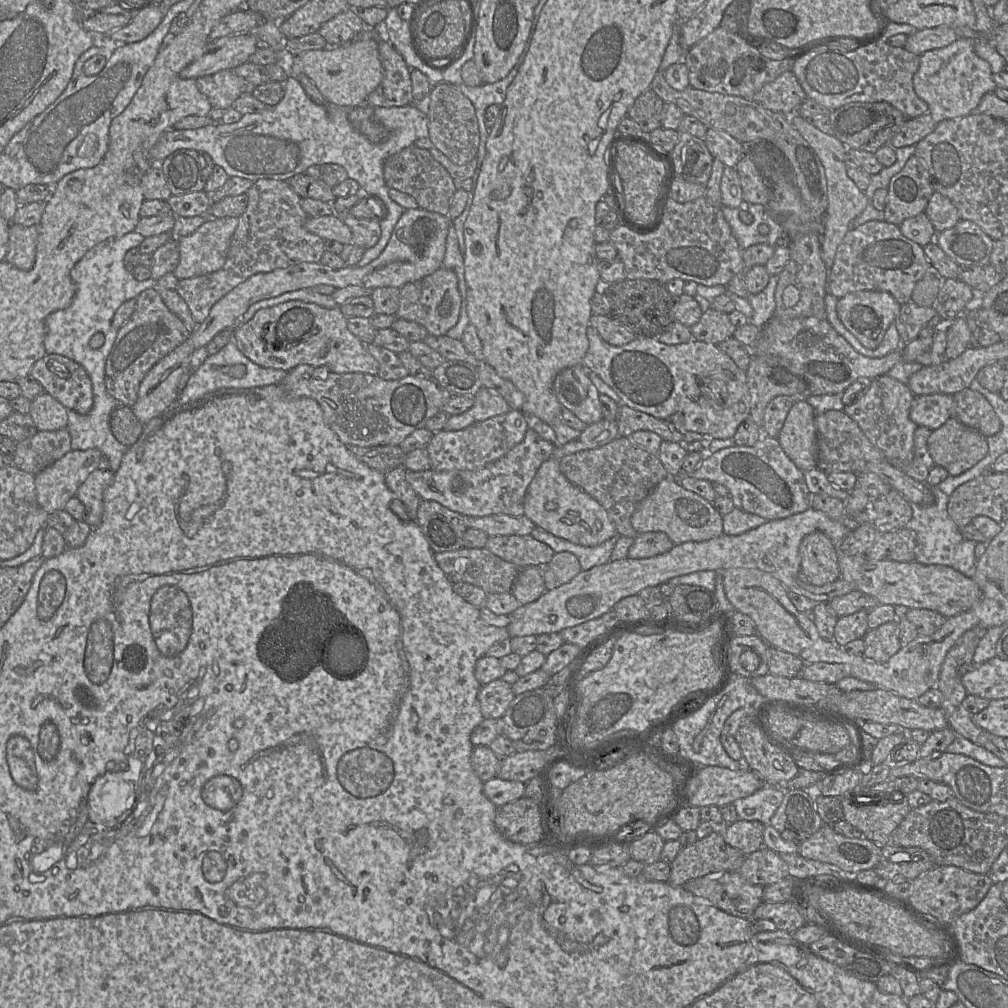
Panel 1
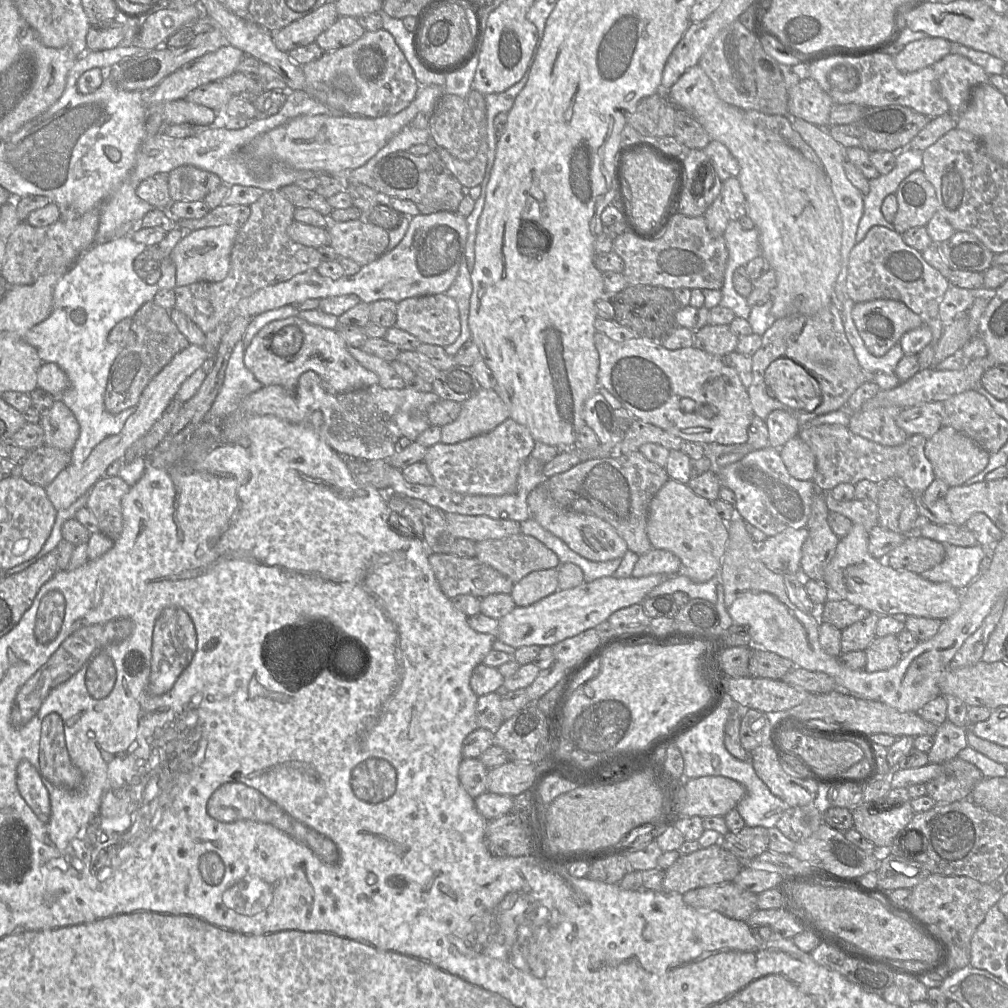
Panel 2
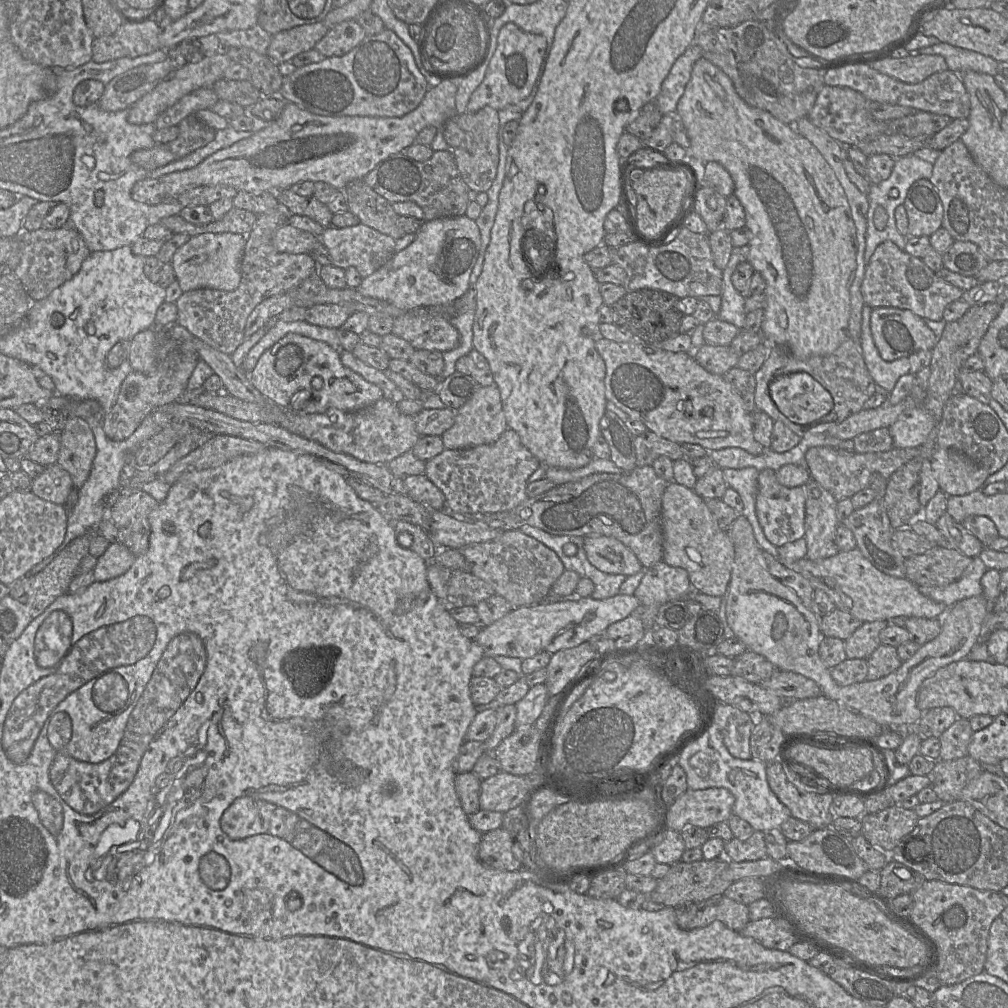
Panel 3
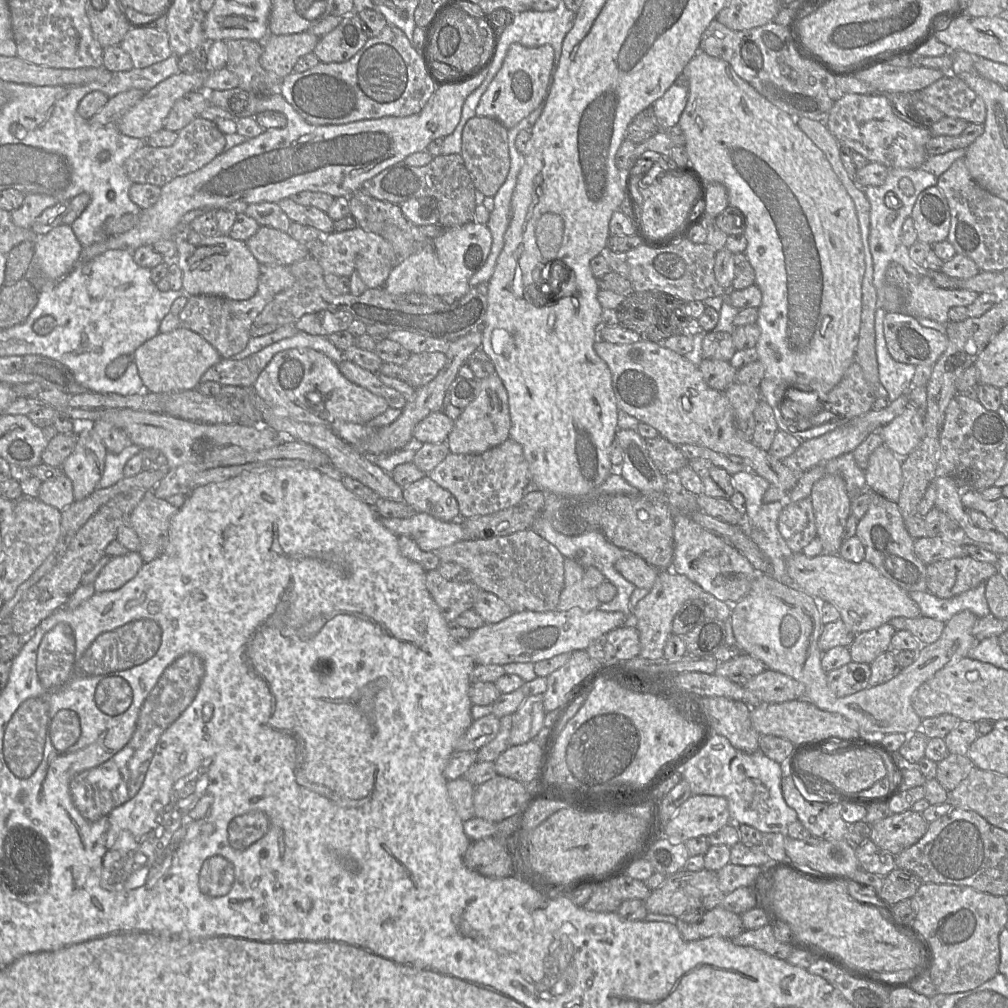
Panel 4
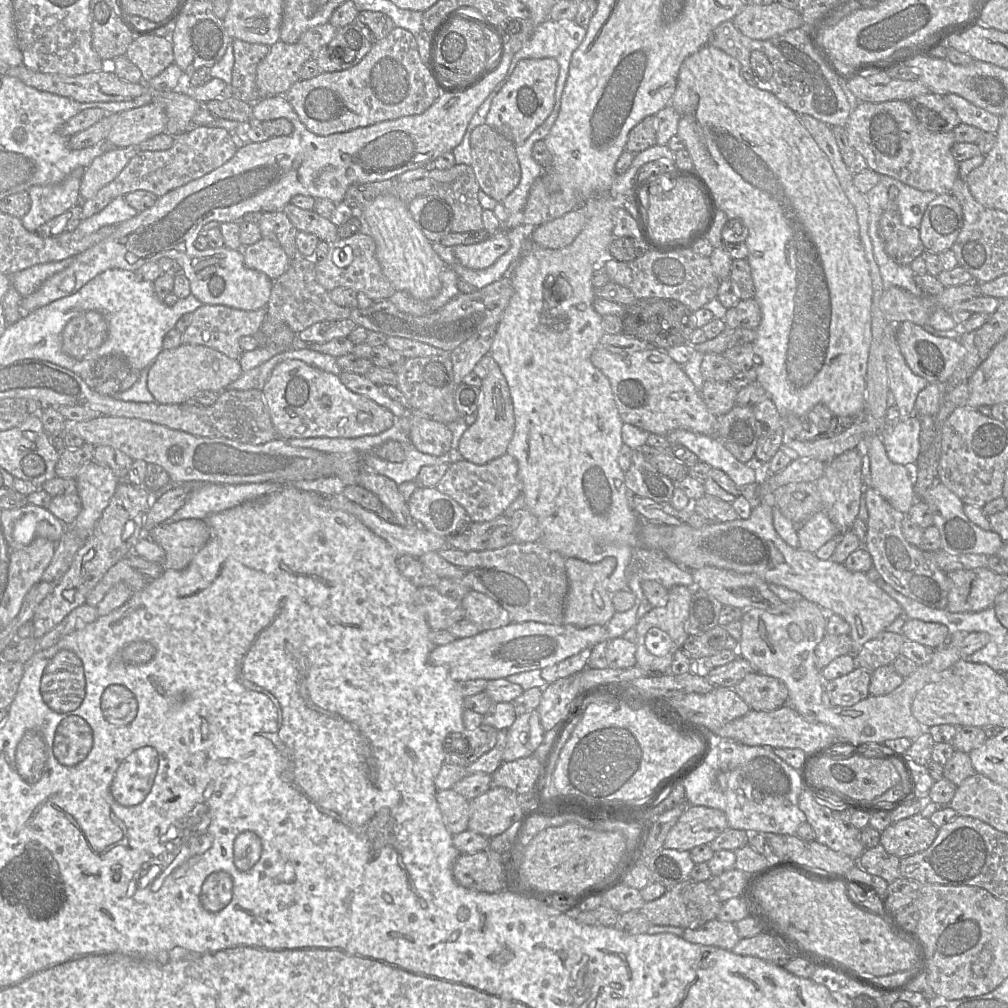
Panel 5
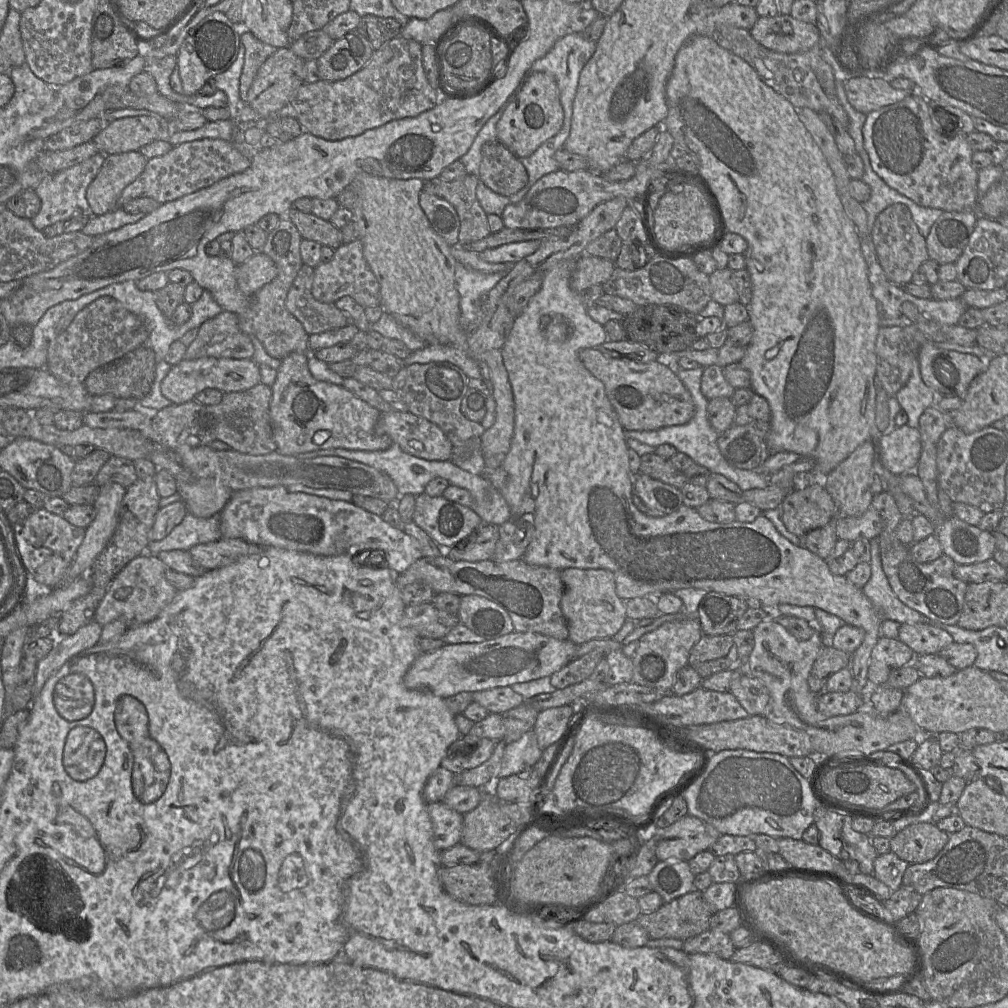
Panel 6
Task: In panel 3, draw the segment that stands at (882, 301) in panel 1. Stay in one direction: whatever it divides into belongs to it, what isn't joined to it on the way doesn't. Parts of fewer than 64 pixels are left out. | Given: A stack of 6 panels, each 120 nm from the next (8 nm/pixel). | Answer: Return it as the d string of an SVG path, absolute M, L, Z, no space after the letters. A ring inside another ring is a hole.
M893 307L873 308L870 314L870 329L880 356L885 361L893 361L923 350L932 350L937 338L924 320L910 310Z

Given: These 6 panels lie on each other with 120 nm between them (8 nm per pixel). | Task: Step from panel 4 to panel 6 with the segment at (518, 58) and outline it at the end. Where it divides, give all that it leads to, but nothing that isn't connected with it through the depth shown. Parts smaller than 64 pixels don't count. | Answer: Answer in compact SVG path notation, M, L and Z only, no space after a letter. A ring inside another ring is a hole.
M528 73L518 87L516 96L509 99L505 105L505 111L496 125L498 140L519 159L532 155L563 126L564 113L560 103L559 89L551 73Z

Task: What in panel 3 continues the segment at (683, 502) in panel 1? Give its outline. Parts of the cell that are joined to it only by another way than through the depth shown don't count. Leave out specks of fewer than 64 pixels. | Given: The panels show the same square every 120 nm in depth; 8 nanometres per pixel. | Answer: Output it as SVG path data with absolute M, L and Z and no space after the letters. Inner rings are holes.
M675 481L668 482L662 496L661 524L663 561L670 566L684 568L698 591L723 596L728 590L735 551L726 528L719 525L706 501L693 489Z

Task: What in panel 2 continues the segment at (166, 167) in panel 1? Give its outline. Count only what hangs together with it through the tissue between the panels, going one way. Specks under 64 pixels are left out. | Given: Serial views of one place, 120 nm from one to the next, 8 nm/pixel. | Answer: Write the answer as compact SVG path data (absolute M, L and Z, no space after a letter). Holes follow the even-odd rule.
M192 165L179 166L167 174L172 201L199 201L216 190L223 181L214 173Z

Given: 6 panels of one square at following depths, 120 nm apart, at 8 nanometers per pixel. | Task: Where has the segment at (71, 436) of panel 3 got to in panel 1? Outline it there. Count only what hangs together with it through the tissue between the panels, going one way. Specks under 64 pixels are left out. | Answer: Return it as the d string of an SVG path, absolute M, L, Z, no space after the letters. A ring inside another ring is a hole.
M47 392L31 401L29 415L38 431L55 431L68 425L66 407Z

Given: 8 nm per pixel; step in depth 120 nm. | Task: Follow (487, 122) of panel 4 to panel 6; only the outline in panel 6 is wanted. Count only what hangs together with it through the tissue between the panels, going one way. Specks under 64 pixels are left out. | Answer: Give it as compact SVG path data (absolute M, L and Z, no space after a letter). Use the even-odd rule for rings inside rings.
M499 140L481 147L482 160L478 179L497 194L511 197L528 183L521 160Z

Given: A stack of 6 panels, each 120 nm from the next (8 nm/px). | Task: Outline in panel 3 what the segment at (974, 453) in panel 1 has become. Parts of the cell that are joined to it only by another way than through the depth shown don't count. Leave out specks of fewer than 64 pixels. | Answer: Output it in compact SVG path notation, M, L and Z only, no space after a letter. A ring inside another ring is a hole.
M937 447L930 464L940 490L947 496L966 495L984 488L989 472L965 455Z

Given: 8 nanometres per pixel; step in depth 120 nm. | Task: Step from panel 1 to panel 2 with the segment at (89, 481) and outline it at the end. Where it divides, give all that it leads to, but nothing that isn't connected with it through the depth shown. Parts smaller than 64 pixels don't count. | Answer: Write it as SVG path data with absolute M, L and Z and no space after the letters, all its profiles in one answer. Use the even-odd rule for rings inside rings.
M105 476L87 494L86 507L95 516L101 533L113 541L123 529L122 499L130 487L119 476Z

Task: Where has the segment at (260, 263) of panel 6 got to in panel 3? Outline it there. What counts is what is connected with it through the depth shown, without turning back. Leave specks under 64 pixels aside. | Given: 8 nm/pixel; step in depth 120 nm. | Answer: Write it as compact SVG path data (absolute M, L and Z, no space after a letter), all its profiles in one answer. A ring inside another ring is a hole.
M289 223L281 225L272 237L275 249L289 254L310 253L318 242L320 237L295 228Z

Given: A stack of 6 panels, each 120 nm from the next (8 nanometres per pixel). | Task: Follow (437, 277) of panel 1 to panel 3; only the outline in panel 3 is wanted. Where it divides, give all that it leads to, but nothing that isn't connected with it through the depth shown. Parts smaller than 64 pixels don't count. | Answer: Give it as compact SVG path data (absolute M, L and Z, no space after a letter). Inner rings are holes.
M431 306L406 310L394 319L392 333L407 342L415 350L437 350L442 353L460 344L460 334L449 320L432 314Z

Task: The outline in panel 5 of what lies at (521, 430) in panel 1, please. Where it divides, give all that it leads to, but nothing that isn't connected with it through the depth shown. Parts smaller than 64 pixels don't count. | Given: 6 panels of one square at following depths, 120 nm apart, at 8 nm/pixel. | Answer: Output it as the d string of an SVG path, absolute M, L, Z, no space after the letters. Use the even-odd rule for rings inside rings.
M505 453L483 465L465 459L450 464L437 488L455 499L466 510L472 522L485 522L503 515L508 506L522 493L522 482L517 461Z

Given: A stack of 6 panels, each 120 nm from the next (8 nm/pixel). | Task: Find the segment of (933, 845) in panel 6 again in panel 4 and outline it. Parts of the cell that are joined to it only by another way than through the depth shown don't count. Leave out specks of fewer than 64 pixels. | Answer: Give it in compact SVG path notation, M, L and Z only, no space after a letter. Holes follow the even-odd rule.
M907 810L892 813L870 825L870 840L880 849L896 856L917 843L927 832L929 823L921 813Z

